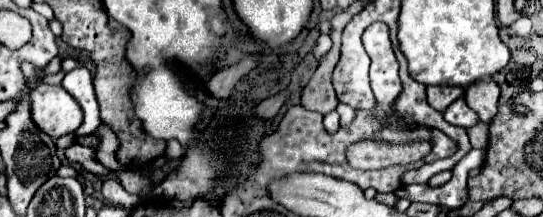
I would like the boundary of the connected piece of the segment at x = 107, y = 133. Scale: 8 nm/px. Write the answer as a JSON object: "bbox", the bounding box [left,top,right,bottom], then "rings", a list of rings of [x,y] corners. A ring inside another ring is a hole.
{"bbox":[94,124,122,170],"rings":[[[102,124],[94,134],[98,134],[98,162],[112,170],[120,170],[122,166],[116,162],[116,152],[120,150],[120,146],[114,130]]]}

